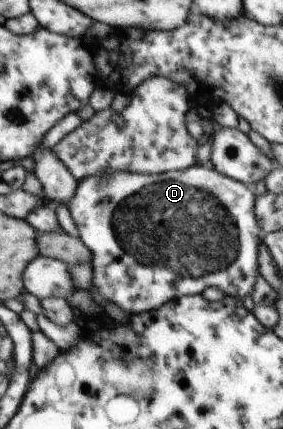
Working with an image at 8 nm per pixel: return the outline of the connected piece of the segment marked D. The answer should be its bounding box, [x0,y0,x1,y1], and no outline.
[67,164,264,314]

